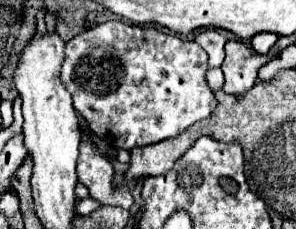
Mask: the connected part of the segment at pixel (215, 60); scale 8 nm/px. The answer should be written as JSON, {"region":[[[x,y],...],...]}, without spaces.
{"region":[[[206,29],[194,39],[208,53],[208,67],[220,67],[224,61],[224,43],[226,37],[214,29]]]}

